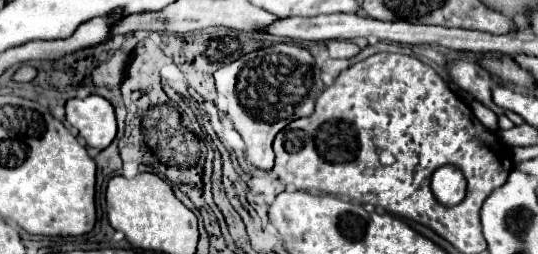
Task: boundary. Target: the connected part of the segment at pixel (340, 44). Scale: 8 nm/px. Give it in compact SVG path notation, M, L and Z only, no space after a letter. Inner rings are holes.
M331 41L327 45L327 51L329 51L329 57L333 57L333 59L351 59L361 49L351 41Z

